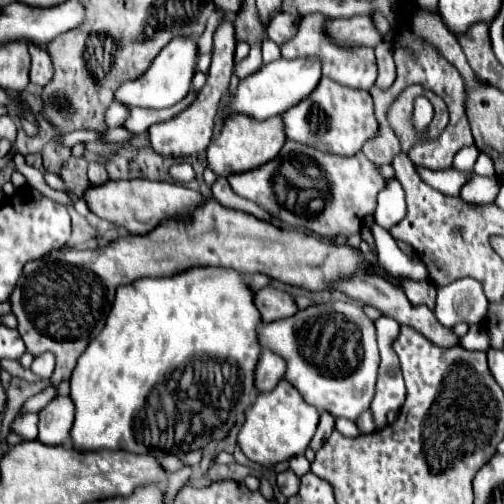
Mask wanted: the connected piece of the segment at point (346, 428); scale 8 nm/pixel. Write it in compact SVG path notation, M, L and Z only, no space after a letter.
M336 419L336 429L338 429L342 435L346 435L346 437L356 437L356 435L360 435L360 429L356 427L356 423L352 423L352 421L348 421L348 419Z

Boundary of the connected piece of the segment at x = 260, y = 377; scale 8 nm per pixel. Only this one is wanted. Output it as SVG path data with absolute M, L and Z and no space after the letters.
M262 349L254 377L256 377L254 381L256 391L272 391L276 383L284 377L284 359L280 359L270 349Z

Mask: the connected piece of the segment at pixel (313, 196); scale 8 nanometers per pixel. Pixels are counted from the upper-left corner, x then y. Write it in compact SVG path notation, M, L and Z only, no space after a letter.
M286 141L274 161L246 173L230 175L228 181L234 193L258 203L286 227L310 231L320 237L358 233L362 219L374 213L376 195L384 187L384 177L364 153L340 157L320 153L318 149L296 141Z

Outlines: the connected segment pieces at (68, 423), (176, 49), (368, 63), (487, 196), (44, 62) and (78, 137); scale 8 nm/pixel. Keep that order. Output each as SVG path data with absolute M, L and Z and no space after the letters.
M56 397L38 411L38 439L44 445L62 445L74 423L74 403L70 397Z
M174 37L164 49L156 55L146 73L138 79L126 81L116 91L116 99L126 103L128 107L146 107L146 109L164 109L178 103L192 85L192 77L198 61L198 43L192 37Z
M310 13L304 15L298 23L298 33L288 41L288 45L282 45L282 57L284 59L300 59L300 57L316 57L322 63L322 75L332 77L334 81L356 87L356 89L370 89L376 81L376 55L372 47L366 45L354 45L354 47L342 47L338 45L328 33L326 33L326 23L332 21L324 13Z
M472 173L472 177L462 185L460 197L468 203L484 205L484 203L494 203L498 191L500 191L498 177L482 177L478 173Z
M30 45L30 55L32 55L32 67L30 67L30 81L34 85L44 87L52 79L52 61L46 53L46 49L38 45Z
M89 129L77 130L71 133L67 133L61 136L61 145L72 148L78 143L82 142L94 142L99 138L98 133L96 131L92 131Z

